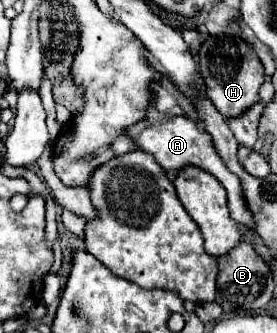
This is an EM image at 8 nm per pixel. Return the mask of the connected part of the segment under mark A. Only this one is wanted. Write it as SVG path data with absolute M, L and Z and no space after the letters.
M154 106L148 108L148 116L134 124L132 128L128 128L128 136L132 140L138 142L138 148L148 152L148 154L154 154L156 162L170 170L182 170L186 166L196 166L212 176L216 176L220 180L220 184L226 188L228 192L228 210L230 210L230 216L232 220L236 220L238 224L254 230L254 220L252 220L252 212L248 210L248 202L244 198L244 190L242 190L242 184L240 184L240 178L228 170L228 166L224 164L224 160L220 158L214 142L212 142L212 136L204 130L204 128L198 128L196 122L192 122L190 118L186 116L168 116L168 114L162 114L158 112Z

